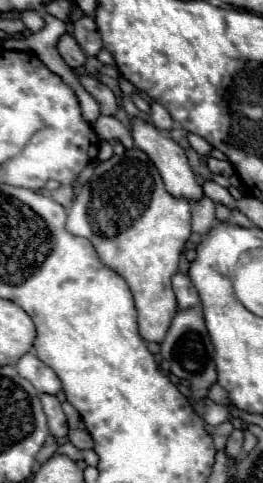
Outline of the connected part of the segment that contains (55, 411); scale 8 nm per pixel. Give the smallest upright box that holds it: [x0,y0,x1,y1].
[41,394,67,438]

